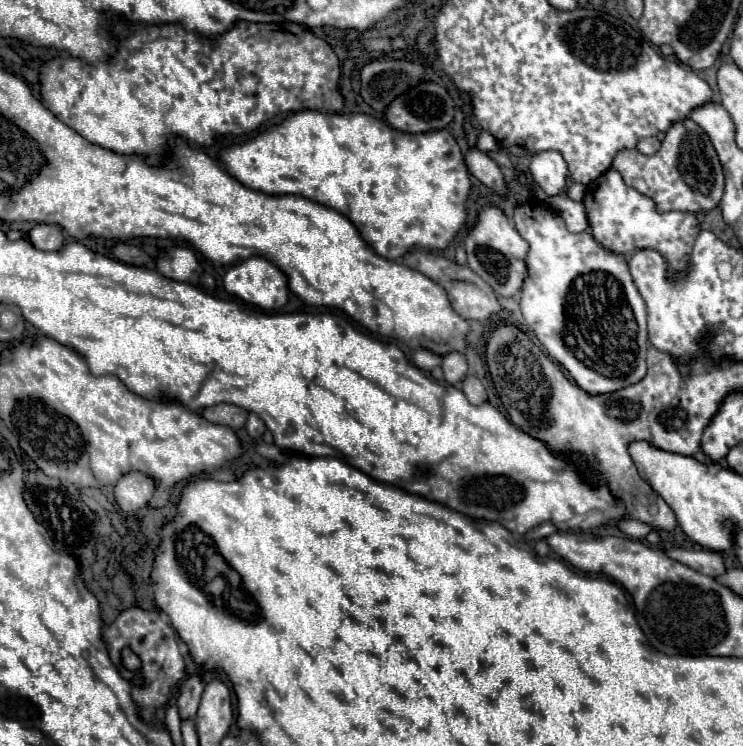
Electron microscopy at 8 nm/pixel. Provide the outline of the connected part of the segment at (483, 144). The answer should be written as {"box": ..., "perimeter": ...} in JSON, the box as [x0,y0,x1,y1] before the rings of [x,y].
{"box":[476,133,498,152],"perimeter":[[[480,133],[480,137],[478,137],[476,147],[483,152],[496,151],[498,149],[498,145],[496,145],[496,139],[490,135],[490,133]]]}

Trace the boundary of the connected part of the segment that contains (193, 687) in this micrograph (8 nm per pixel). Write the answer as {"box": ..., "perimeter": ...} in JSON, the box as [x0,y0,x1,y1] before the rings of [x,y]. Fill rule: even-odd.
{"box":[176,675,204,719],"perimeter":[[[188,675],[184,679],[180,693],[176,697],[176,705],[180,709],[182,719],[192,719],[196,715],[202,691],[204,691],[204,679],[200,675]]]}

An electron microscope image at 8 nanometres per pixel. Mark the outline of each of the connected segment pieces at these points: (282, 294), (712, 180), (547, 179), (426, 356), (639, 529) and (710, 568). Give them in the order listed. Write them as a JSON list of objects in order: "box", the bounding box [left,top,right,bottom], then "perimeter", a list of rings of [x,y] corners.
[{"box":[224,257,288,311],"perimeter":[[[252,257],[232,265],[224,275],[224,289],[230,295],[266,311],[284,307],[288,299],[284,273],[264,257]]]},{"box":[610,119,724,215],"perimeter":[[[692,119],[672,125],[658,153],[644,155],[638,149],[624,149],[614,157],[610,167],[624,177],[626,185],[654,199],[660,211],[686,211],[694,215],[708,213],[720,203],[724,191],[722,167],[712,141]]]},{"box":[528,151,568,197],"perimeter":[[[542,151],[536,153],[530,159],[528,165],[528,173],[532,175],[534,183],[548,195],[548,197],[556,197],[564,191],[566,187],[566,177],[568,177],[568,169],[566,169],[566,161],[560,153],[556,151]]]},{"box":[412,349,442,371],"perimeter":[[[418,349],[418,351],[414,351],[412,361],[414,361],[420,369],[430,371],[430,369],[434,369],[434,367],[438,367],[438,365],[442,363],[442,357],[440,357],[440,355],[434,355],[434,353],[428,351],[428,349]]]},{"box":[616,519,652,539],"perimeter":[[[624,519],[616,527],[632,539],[644,539],[652,531],[650,525],[640,525],[640,521],[624,521]]]},{"box":[666,547,724,577],"perimeter":[[[672,547],[666,551],[666,555],[674,561],[680,561],[684,565],[688,565],[690,569],[696,569],[704,575],[710,577],[718,577],[720,573],[724,573],[724,563],[720,553],[708,551],[708,549],[680,549],[680,547]]]}]

